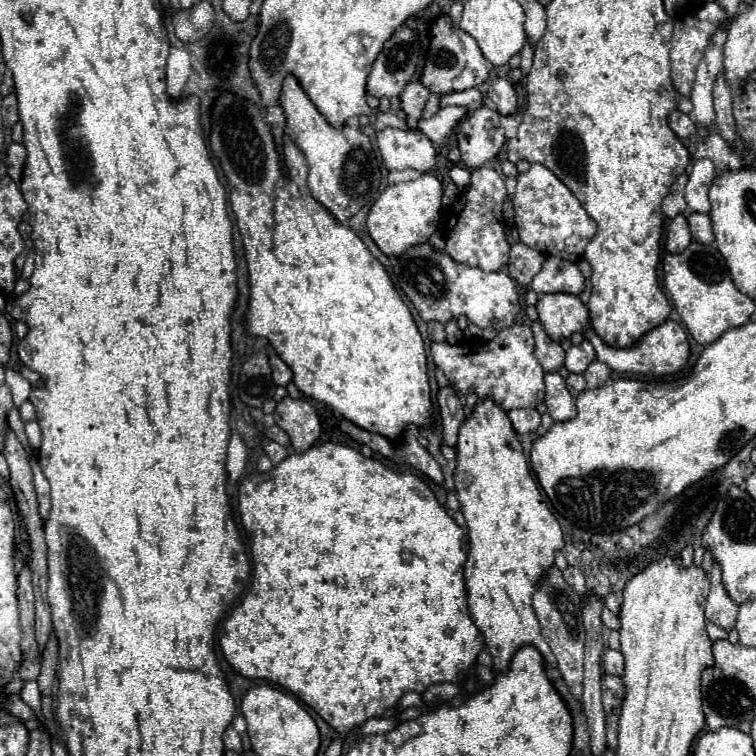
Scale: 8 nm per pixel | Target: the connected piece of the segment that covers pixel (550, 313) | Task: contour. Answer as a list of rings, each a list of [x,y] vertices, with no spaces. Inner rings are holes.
[[[545,294],[537,302],[537,312],[543,330],[555,342],[571,338],[571,334],[589,326],[587,306],[575,294]]]

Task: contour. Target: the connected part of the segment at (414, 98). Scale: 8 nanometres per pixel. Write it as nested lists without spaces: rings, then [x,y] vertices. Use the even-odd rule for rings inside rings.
[[[409,82],[405,90],[401,92],[401,112],[405,112],[405,122],[409,130],[417,130],[417,122],[421,120],[421,112],[425,106],[425,100],[429,96],[429,90],[421,82]]]

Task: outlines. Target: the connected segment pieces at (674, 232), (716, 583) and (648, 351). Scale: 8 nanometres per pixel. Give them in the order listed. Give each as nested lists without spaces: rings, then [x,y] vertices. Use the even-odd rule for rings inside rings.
[[[683,214],[675,216],[669,224],[669,230],[667,230],[667,252],[669,254],[681,254],[691,242],[691,234],[689,234],[689,226],[687,226],[687,220]]]
[[[715,562],[709,572],[710,592],[705,603],[705,618],[727,632],[735,628],[735,618],[739,606],[729,598],[725,584],[723,584],[723,568]],[[722,572],[722,576],[721,576]]]
[[[665,320],[661,326],[645,334],[639,344],[619,350],[607,346],[595,332],[589,332],[589,340],[595,346],[597,360],[605,362],[609,368],[613,368],[619,374],[643,374],[643,376],[665,376],[665,374],[675,374],[679,372],[687,360],[689,360],[689,344],[687,344],[687,334],[681,328],[681,324],[673,320]]]

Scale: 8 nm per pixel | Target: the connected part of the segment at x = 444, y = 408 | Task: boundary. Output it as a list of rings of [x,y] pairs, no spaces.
[[[449,384],[445,388],[439,388],[437,392],[437,408],[439,408],[439,420],[443,428],[443,444],[455,446],[457,444],[457,432],[461,422],[465,420],[463,404],[455,388]]]

